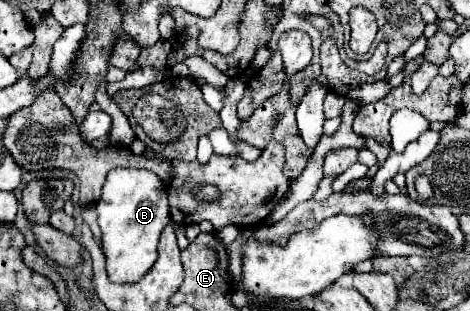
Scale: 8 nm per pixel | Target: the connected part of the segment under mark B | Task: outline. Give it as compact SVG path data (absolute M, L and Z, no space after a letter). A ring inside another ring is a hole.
M113 168L97 202L97 214L109 280L115 284L139 282L157 260L159 234L171 222L163 182L149 170Z

